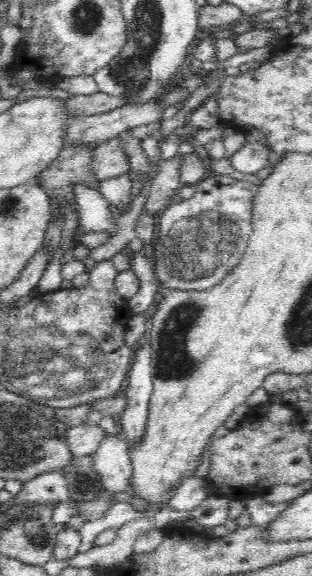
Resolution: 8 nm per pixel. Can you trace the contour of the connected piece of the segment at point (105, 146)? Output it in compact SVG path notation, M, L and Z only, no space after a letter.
M118 136L97 144L93 149L91 169L100 182L129 172L128 157L122 150L122 138Z

